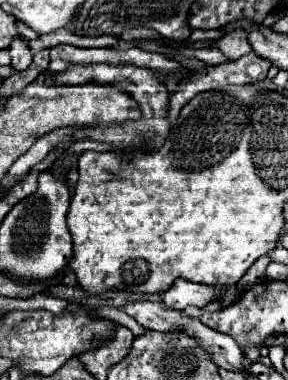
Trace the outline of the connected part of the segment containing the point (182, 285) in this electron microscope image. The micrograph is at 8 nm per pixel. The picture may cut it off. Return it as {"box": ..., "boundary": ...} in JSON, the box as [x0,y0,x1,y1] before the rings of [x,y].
{"box":[162,278,216,310],"boundary":[[[178,278],[164,294],[162,294],[162,304],[166,308],[174,310],[184,310],[186,306],[198,306],[204,308],[208,302],[212,302],[216,296],[214,288],[208,288],[206,284],[196,284],[184,278]]]}

